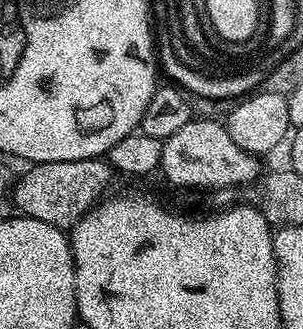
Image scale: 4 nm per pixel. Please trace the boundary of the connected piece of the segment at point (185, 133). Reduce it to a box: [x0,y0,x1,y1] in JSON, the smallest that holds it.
[161,119,261,189]

